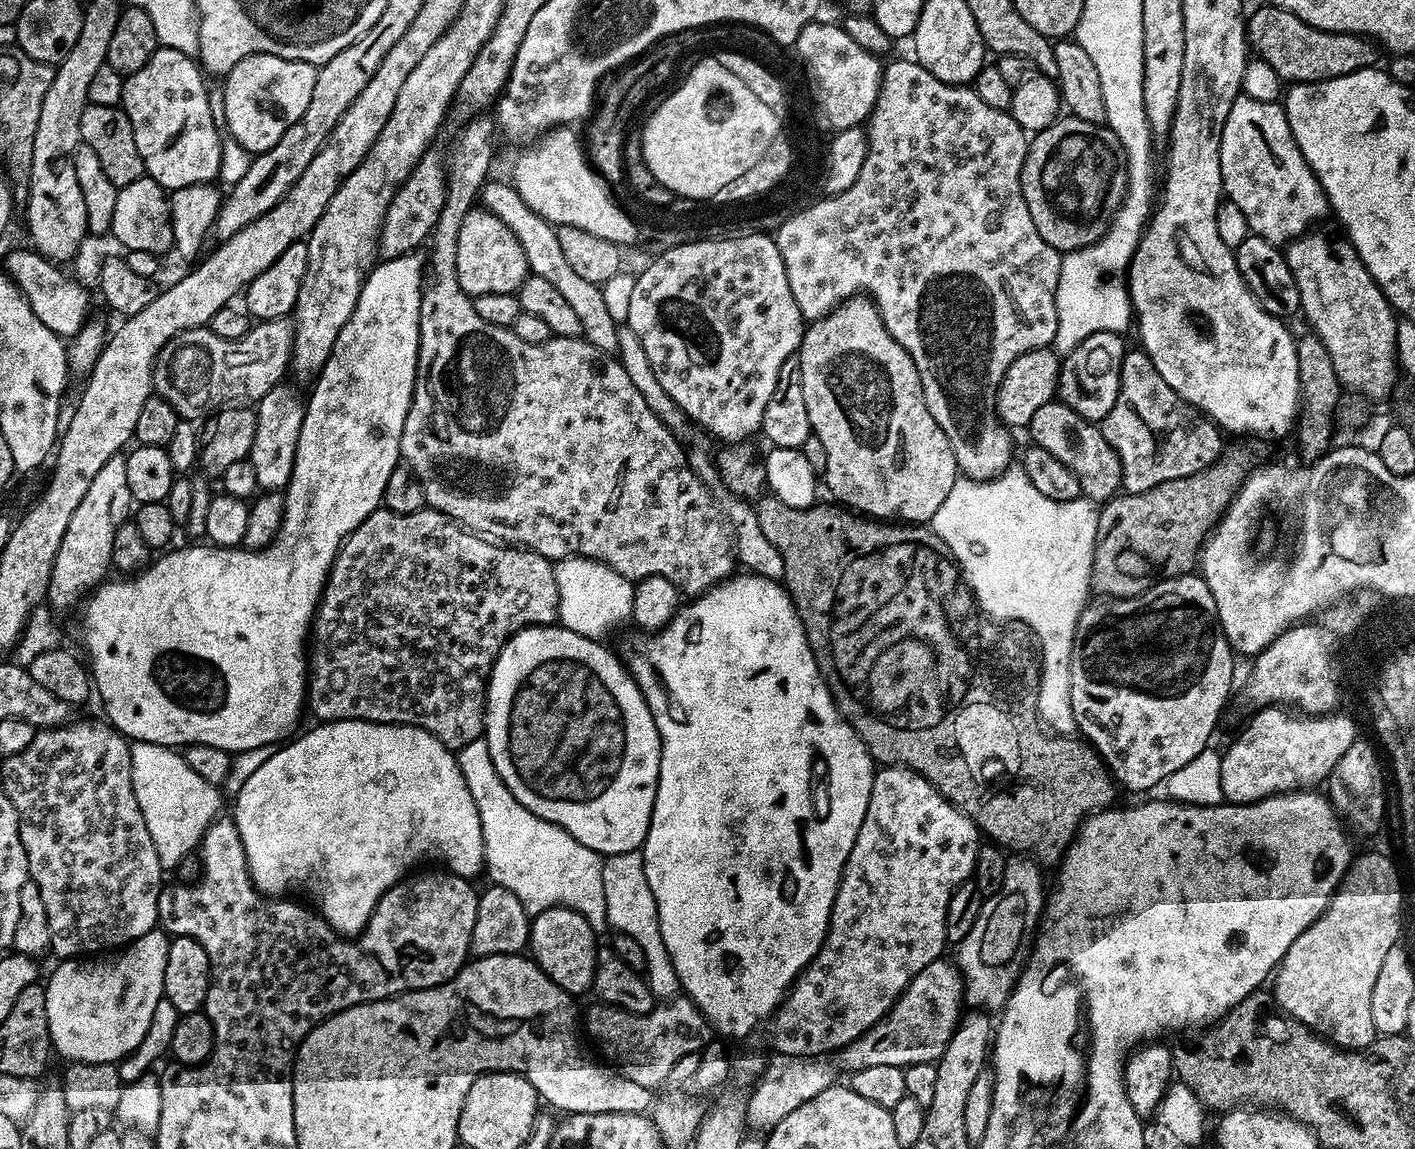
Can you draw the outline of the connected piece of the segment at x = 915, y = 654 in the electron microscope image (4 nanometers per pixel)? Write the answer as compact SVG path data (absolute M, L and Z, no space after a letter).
M764 494L760 501L755 501L754 507L758 526L762 526L762 534L766 534L778 554L782 554L785 575L782 583L788 589L788 596L802 622L810 650L818 657L820 672L832 692L836 709L860 735L860 740L867 746L868 753L877 765L902 764L905 768L913 768L939 788L941 794L954 807L965 812L991 843L1005 850L1013 848L1016 851L1013 853L1016 854L1027 854L1044 866L1059 865L1081 824L1093 812L1113 807L1115 800L1112 799L1115 798L1118 788L1107 764L1087 740L1073 738L1068 734L1049 734L1037 716L1036 695L1040 689L1042 667L1039 640L1025 624L997 622L981 613L972 589L968 587L956 561L952 559L952 551L931 527L893 526L876 518L857 514L847 507L832 504L817 502L810 508L791 508L776 496Z

